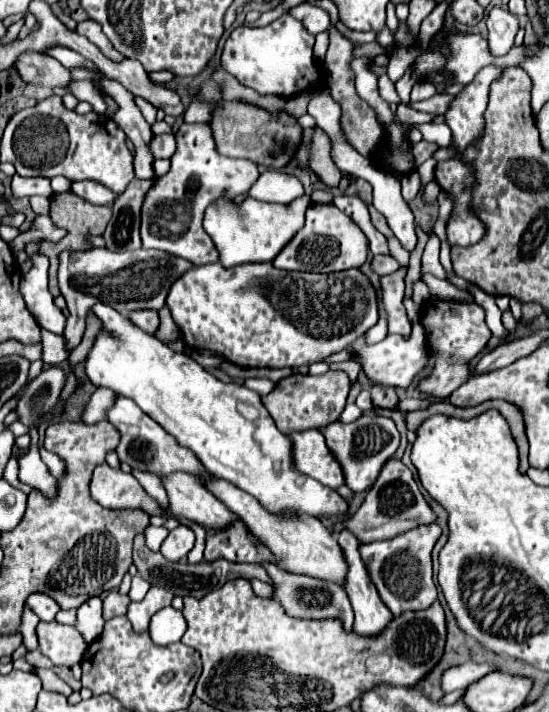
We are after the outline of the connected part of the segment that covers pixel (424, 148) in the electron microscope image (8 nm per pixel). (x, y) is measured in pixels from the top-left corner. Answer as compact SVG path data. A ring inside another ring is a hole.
M425 140L419 141L419 143L415 143L415 145L411 145L411 155L413 155L413 163L415 163L415 169L423 163L423 161L427 161L433 153L437 151L437 145L433 145L433 143L427 143Z

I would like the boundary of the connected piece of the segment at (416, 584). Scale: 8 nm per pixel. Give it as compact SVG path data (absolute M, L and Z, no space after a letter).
M431 523L395 535L393 539L361 545L361 557L371 573L371 579L383 603L389 607L393 615L399 615L407 609L427 609L427 605L431 605L437 599L437 587L433 583L433 573L431 573L431 551L439 537L441 537L441 527Z

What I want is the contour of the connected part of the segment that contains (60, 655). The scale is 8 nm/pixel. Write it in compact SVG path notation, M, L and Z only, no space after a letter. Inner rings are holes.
M41 621L37 625L37 637L41 653L47 655L55 665L71 667L83 659L83 653L87 649L83 637L79 637L71 625L61 625L57 621Z

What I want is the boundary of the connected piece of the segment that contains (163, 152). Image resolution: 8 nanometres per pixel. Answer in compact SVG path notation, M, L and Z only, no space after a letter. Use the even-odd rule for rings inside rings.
M157 135L151 141L151 151L155 153L157 159L169 159L169 157L173 157L175 149L177 149L175 135Z

